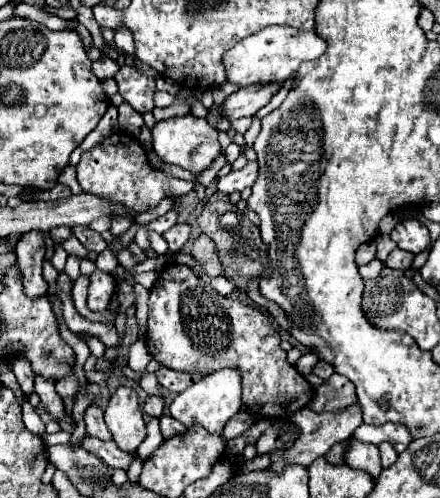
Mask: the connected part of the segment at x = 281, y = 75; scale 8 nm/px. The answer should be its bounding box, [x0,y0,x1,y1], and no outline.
[225,26,327,86]

